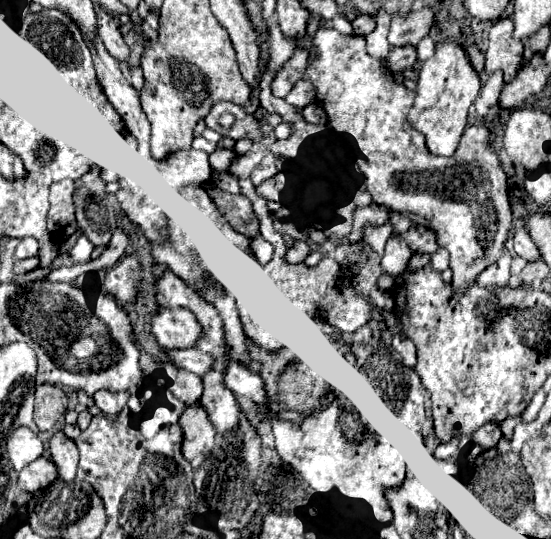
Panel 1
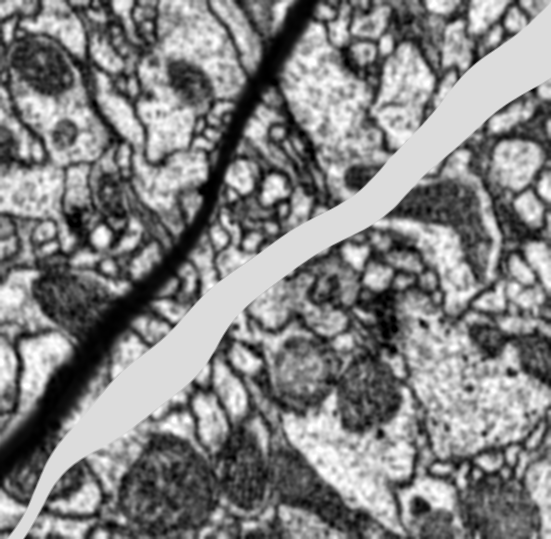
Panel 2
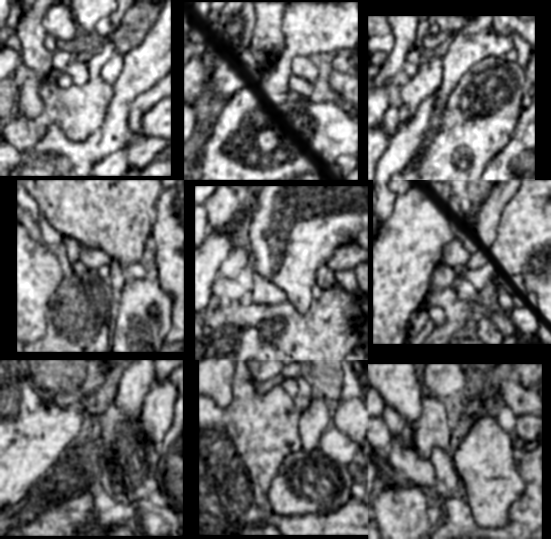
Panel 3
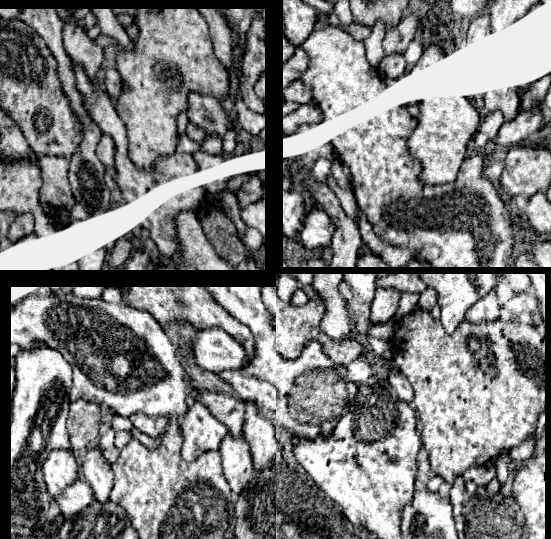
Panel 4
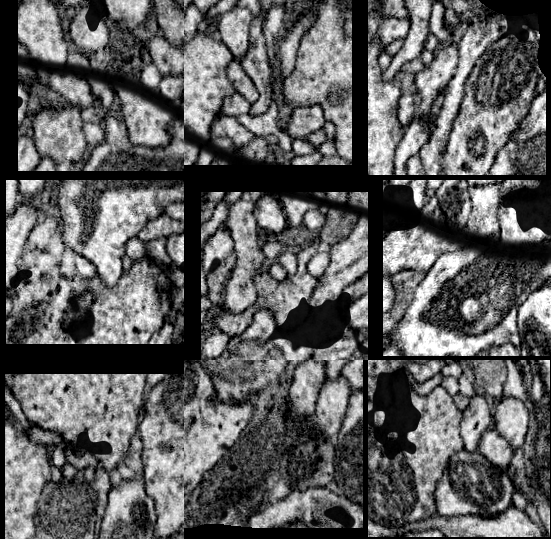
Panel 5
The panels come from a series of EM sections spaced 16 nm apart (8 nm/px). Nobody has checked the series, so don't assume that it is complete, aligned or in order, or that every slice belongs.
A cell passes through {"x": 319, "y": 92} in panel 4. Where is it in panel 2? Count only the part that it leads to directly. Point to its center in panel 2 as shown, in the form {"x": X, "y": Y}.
{"x": 451, "y": 221}

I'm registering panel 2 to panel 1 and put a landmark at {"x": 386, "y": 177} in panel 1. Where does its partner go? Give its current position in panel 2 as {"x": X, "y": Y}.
{"x": 345, "y": 175}

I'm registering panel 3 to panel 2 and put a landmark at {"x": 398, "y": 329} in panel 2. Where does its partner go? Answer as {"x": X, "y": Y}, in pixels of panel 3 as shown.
{"x": 349, "y": 327}

